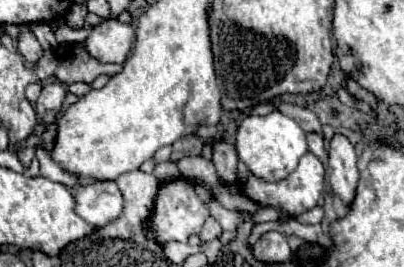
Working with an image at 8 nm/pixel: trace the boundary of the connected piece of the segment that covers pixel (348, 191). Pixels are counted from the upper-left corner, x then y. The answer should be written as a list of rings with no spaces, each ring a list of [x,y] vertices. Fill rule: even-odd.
[[[334,133],[328,145],[328,171],[330,187],[348,207],[354,199],[358,169],[356,169],[356,149],[348,137]]]

